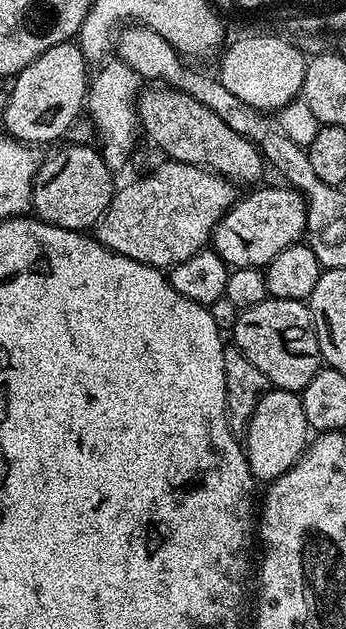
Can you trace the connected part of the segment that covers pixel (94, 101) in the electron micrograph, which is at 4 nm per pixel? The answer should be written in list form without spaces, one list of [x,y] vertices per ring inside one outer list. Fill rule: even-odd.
[[[112,59],[106,61],[101,67],[103,67],[97,74],[92,77],[89,85],[89,91],[86,93],[86,109],[87,114],[89,112],[91,120],[97,130],[99,136],[99,151],[101,156],[104,158],[104,161],[107,162],[109,169],[114,172],[120,172],[124,168],[131,148],[133,146],[133,136],[135,130],[139,124],[137,118],[137,108],[136,108],[136,99],[141,90],[141,79],[140,76],[135,74],[133,70],[125,63],[119,59]]]

